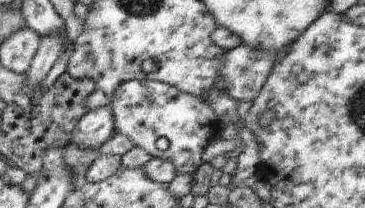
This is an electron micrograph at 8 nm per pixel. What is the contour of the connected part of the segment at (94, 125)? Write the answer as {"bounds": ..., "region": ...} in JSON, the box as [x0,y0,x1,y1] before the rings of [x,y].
{"bounds":[70,107,116,149],"region":[[[100,107],[96,111],[90,111],[84,121],[76,127],[76,133],[72,133],[70,145],[78,145],[82,149],[92,147],[100,149],[108,139],[116,135],[116,119],[112,107]]]}

